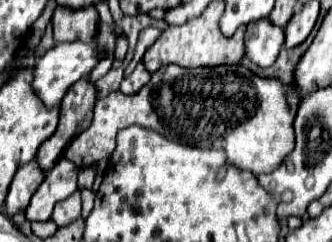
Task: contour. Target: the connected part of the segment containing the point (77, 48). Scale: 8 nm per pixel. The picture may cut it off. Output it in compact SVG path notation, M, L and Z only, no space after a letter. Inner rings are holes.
M72 41L72 43L56 43L56 47L52 47L50 51L46 51L46 55L36 63L34 67L34 81L32 87L36 89L38 97L48 105L54 107L62 101L62 97L66 95L66 91L70 89L70 85L74 85L78 79L88 77L90 71L98 65L98 61L102 59L102 53L106 49L100 49L98 41L92 43L84 43L84 41ZM96 53L100 53L100 59L96 59Z

